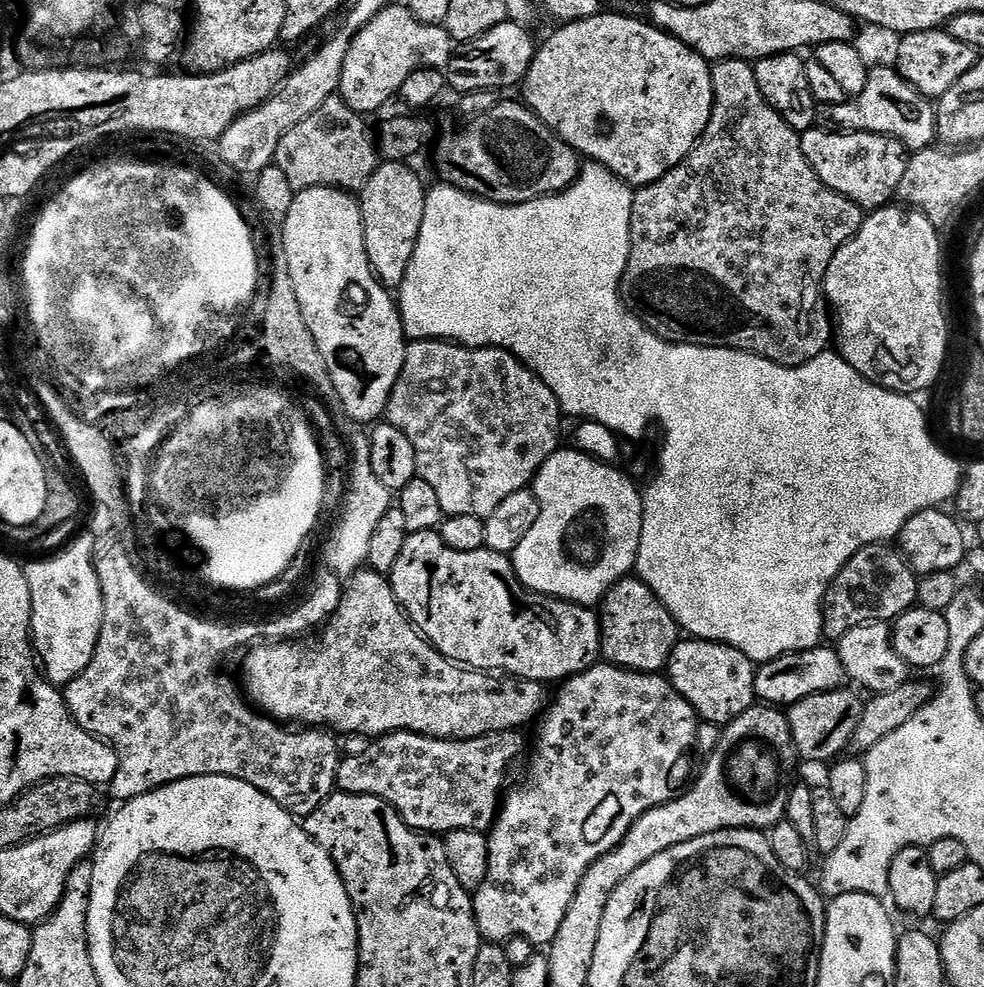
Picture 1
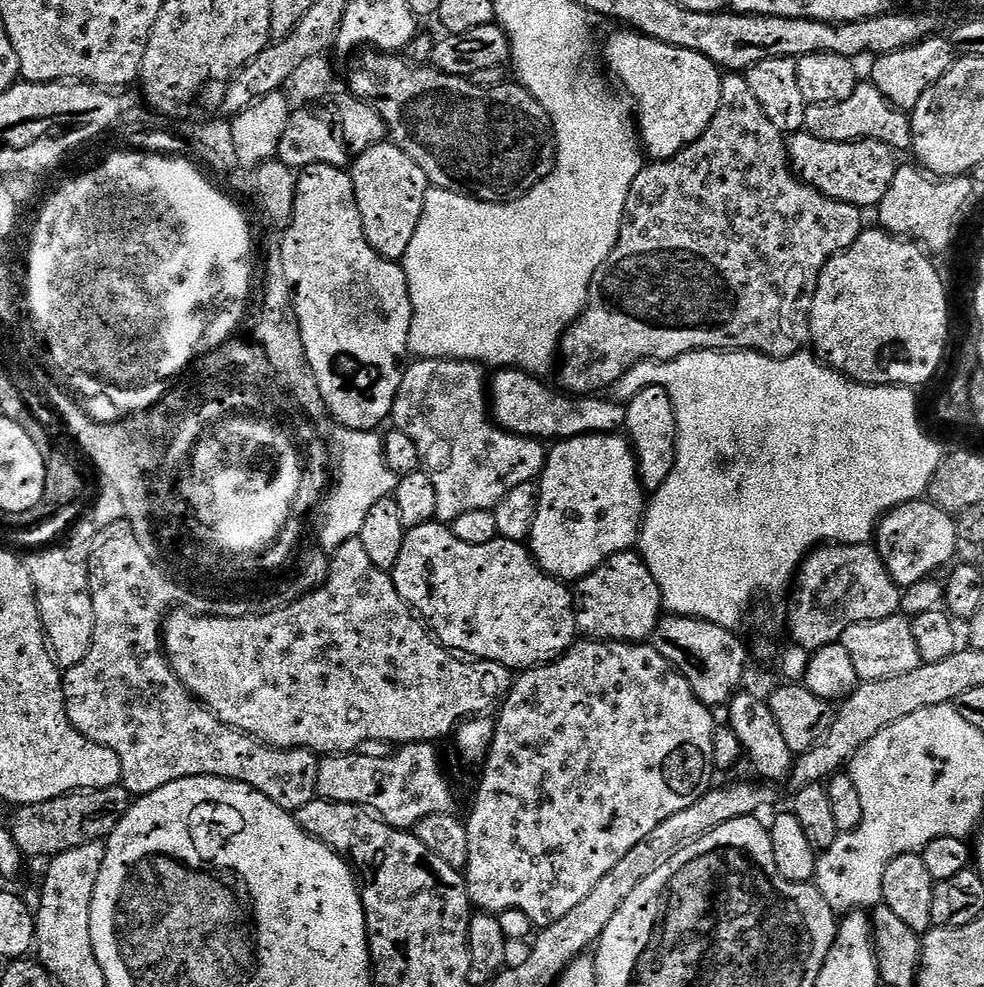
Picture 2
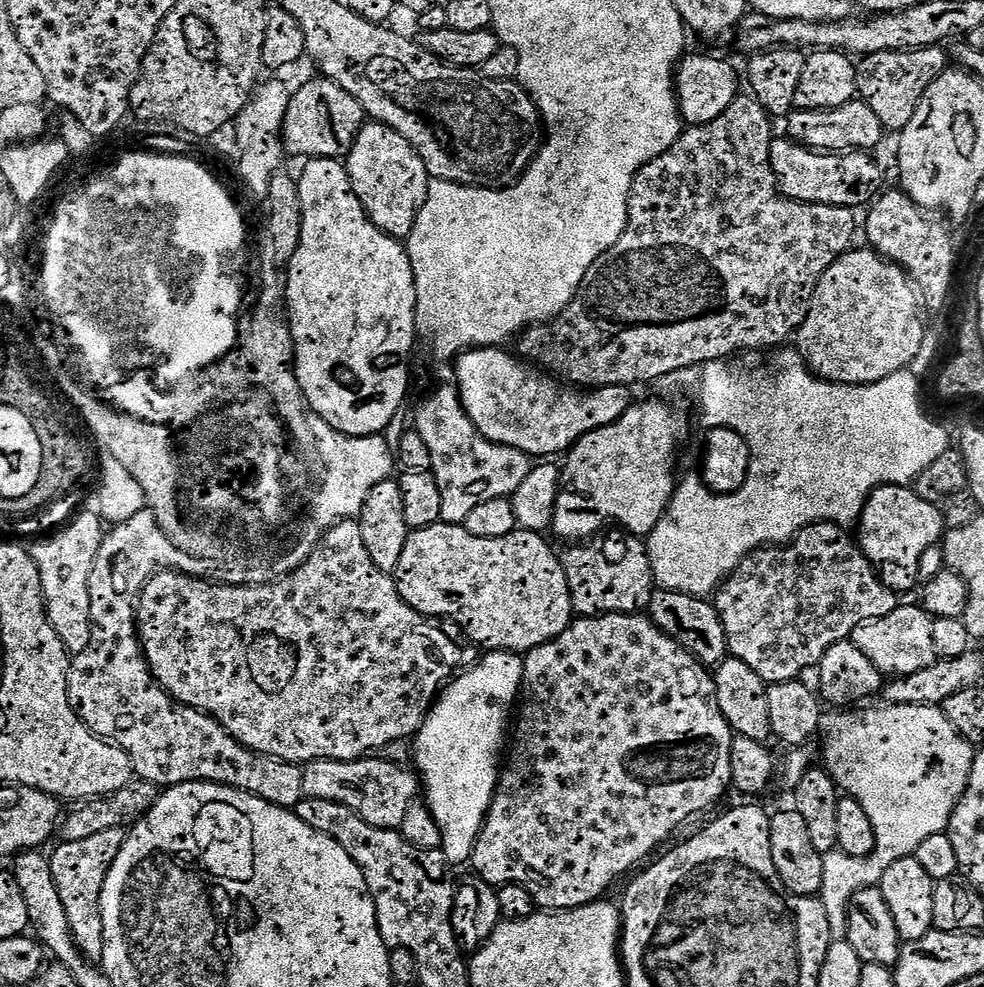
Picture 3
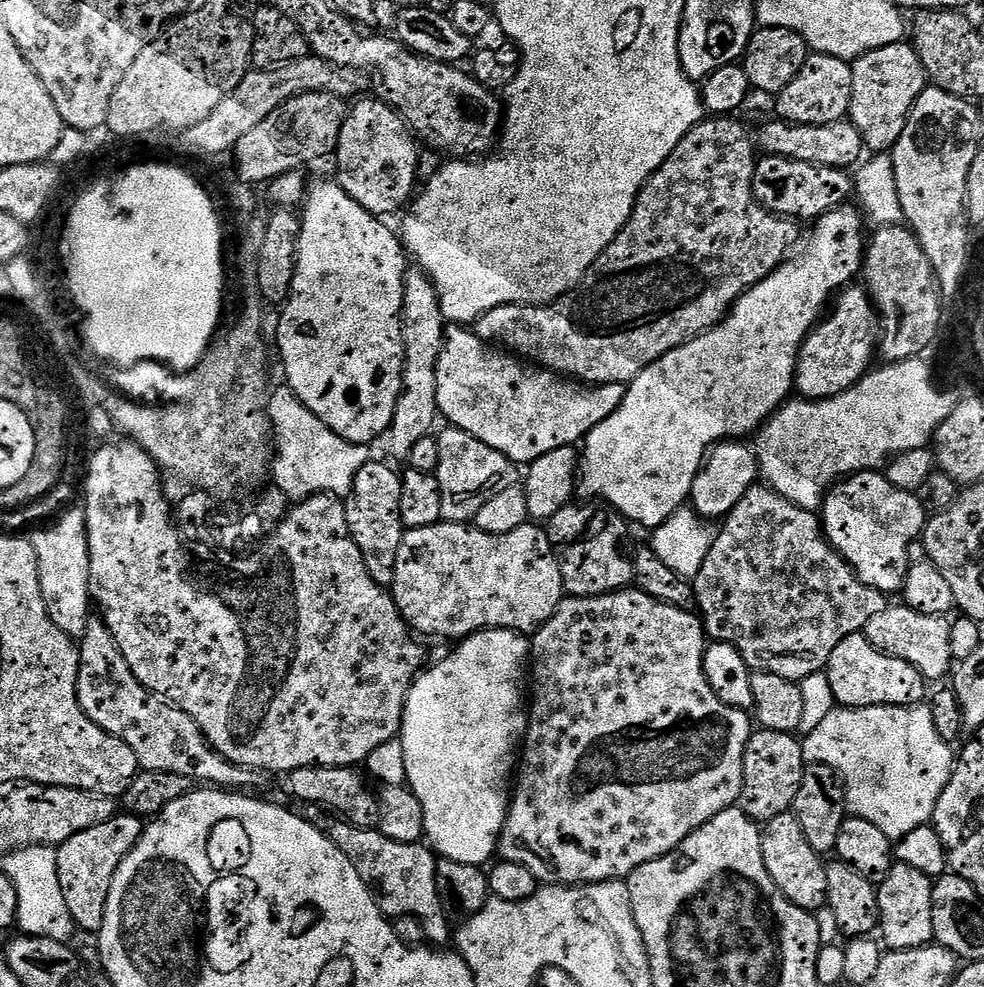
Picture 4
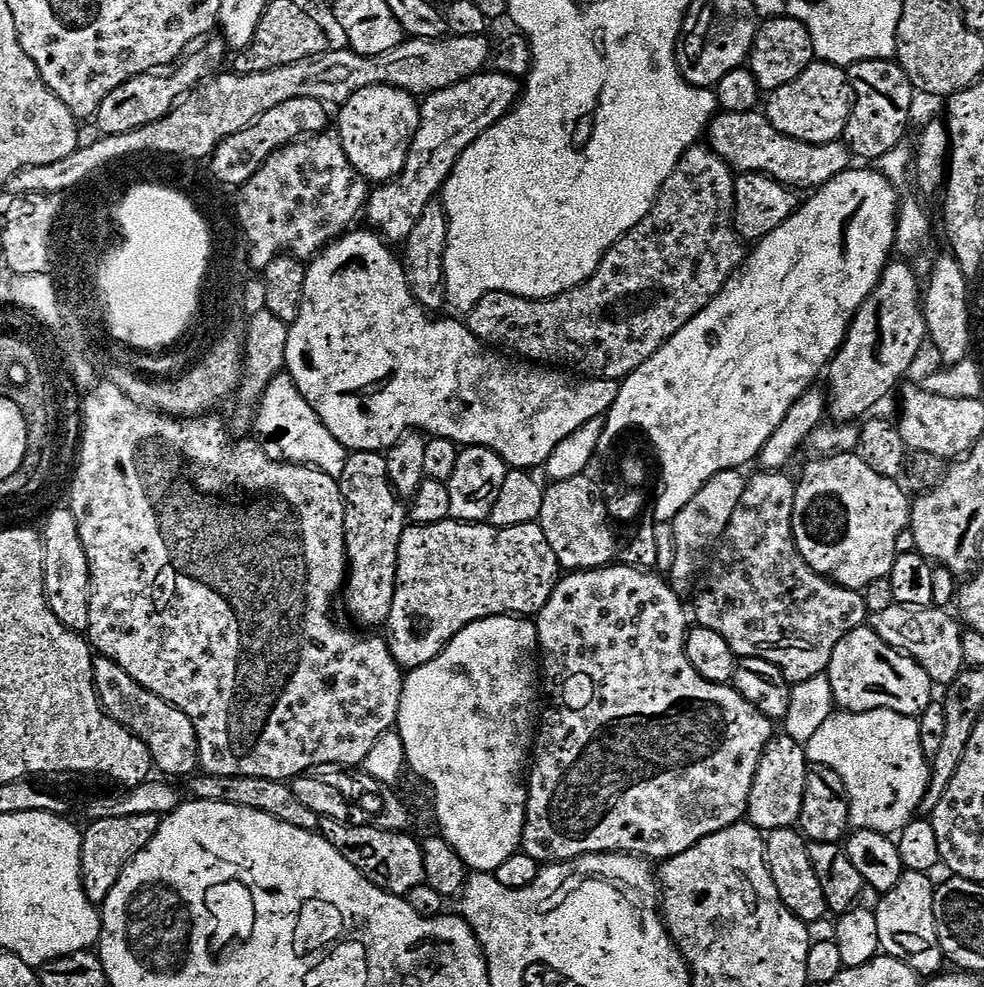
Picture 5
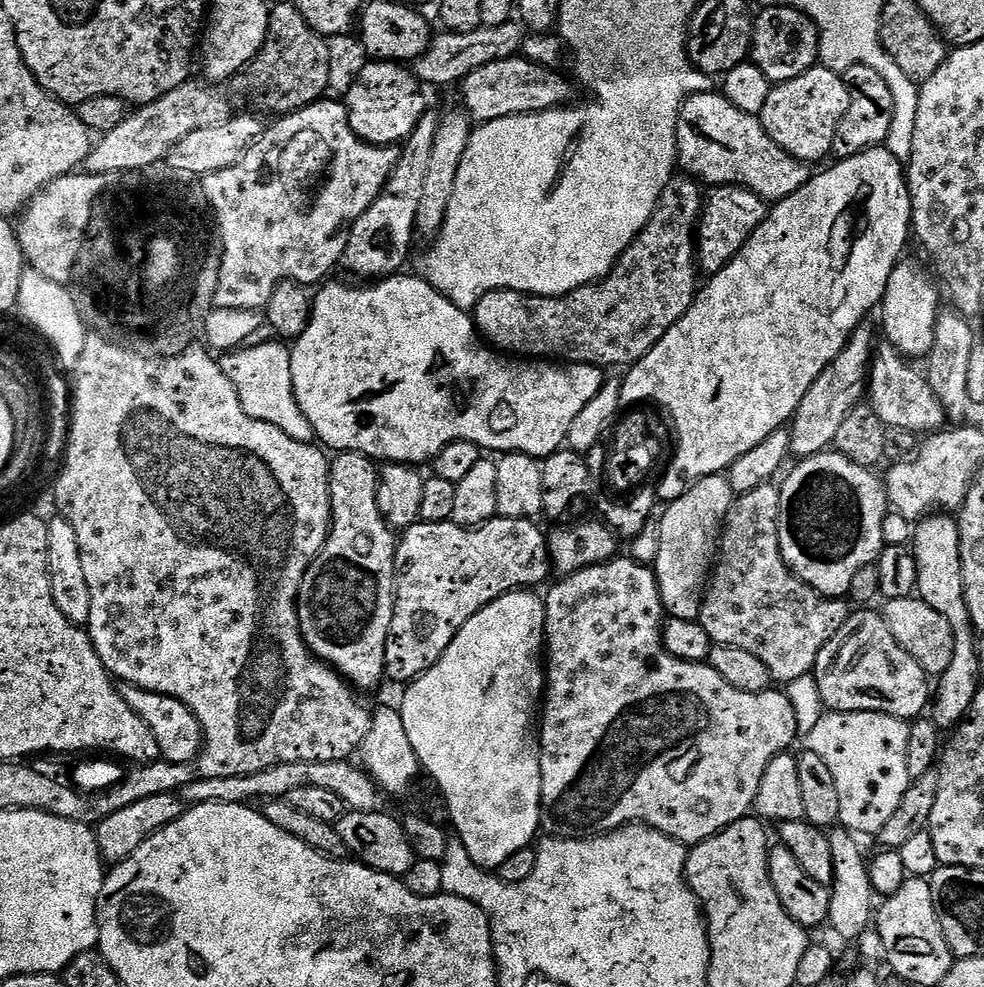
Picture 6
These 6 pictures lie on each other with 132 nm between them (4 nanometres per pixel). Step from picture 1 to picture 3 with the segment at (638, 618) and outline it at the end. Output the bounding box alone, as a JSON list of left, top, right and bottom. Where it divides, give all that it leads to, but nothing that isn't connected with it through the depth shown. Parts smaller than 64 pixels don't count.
[562,539,654,617]

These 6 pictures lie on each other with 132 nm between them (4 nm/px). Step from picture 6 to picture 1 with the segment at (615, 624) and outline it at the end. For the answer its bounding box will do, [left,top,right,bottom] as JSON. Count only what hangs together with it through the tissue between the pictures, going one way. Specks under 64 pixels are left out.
[472,662,698,946]

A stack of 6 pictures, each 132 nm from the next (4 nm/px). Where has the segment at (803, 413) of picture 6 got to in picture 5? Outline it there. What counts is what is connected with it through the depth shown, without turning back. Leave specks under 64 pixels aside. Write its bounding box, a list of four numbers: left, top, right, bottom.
[826,258,928,426]

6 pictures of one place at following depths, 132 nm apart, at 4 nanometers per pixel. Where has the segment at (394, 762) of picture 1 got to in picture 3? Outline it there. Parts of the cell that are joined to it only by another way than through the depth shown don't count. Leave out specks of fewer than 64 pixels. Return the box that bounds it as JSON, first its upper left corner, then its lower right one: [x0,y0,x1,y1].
[303,758,422,830]

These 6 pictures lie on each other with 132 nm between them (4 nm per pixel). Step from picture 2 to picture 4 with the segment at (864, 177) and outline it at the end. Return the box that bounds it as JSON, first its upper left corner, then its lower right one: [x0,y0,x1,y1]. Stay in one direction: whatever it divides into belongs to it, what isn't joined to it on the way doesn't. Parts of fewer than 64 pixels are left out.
[752,154,854,222]

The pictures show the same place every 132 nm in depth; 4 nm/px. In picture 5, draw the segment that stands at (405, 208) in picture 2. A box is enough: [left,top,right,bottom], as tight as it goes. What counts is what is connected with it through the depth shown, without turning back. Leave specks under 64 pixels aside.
[335,84,420,186]

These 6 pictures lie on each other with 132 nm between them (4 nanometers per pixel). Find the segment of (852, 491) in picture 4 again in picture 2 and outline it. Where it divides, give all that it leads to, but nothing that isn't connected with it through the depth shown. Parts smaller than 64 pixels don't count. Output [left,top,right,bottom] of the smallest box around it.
[874,498,961,590]

